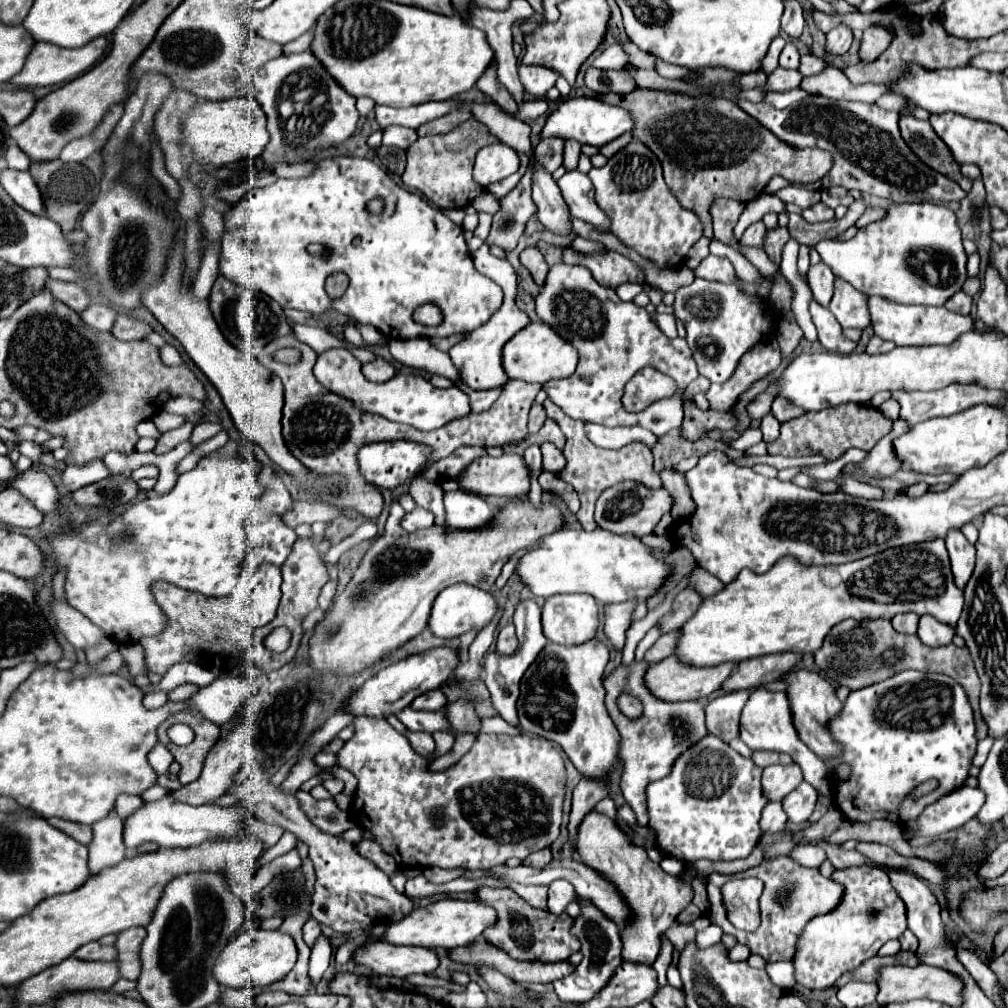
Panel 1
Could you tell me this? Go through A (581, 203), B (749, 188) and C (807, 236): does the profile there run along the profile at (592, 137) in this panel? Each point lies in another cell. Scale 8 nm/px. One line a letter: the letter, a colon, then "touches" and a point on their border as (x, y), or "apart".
A: apart
B: touches (630, 115)
C: apart

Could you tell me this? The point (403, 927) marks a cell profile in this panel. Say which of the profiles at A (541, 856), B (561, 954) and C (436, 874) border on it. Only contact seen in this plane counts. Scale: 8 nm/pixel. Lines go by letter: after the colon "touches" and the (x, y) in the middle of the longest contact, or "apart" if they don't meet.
A: apart
B: touches (493, 909)
C: apart

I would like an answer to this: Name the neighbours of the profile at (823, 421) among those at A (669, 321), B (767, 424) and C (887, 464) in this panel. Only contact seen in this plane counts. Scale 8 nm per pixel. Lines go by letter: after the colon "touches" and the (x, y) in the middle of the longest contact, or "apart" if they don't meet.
A: apart
B: touches (777, 436)
C: touches (879, 440)

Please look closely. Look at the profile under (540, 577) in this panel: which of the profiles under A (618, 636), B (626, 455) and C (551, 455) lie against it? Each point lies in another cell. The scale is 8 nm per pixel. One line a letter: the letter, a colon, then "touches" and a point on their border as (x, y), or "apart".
A: touches (621, 601)
B: touches (589, 530)
C: apart

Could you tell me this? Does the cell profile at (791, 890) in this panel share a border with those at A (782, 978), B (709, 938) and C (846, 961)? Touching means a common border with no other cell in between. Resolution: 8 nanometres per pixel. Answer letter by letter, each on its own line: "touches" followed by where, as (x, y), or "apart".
A: touches (779, 960)
B: touches (718, 926)
C: touches (819, 914)

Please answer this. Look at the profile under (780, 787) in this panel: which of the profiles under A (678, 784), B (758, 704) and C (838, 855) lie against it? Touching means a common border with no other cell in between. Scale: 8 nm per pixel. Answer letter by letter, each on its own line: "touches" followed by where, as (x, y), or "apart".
A: touches (761, 787)
B: touches (800, 770)
C: apart

